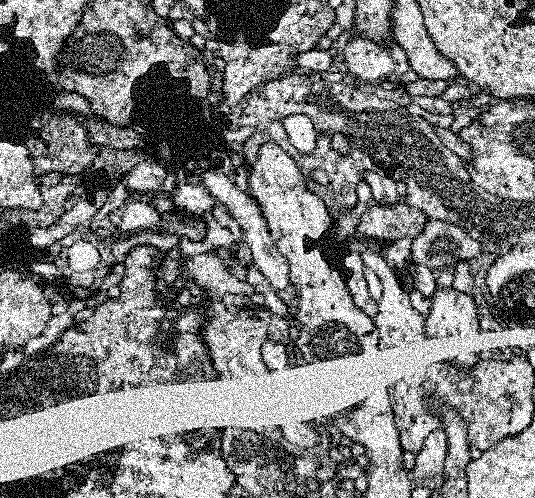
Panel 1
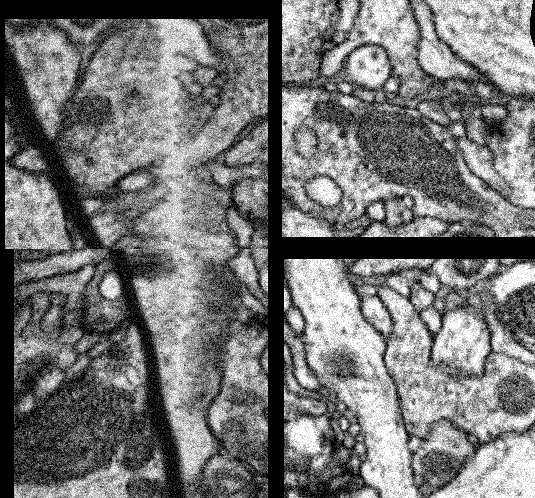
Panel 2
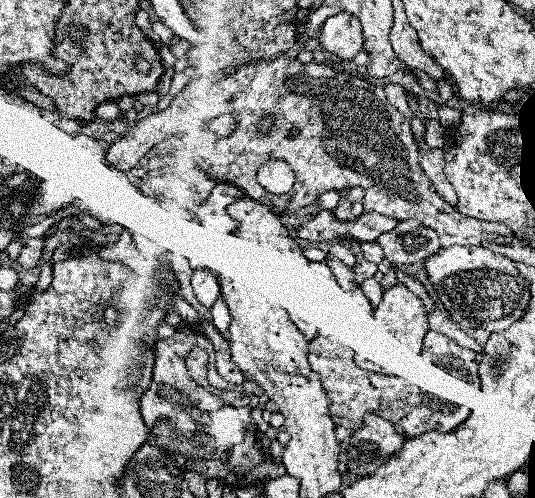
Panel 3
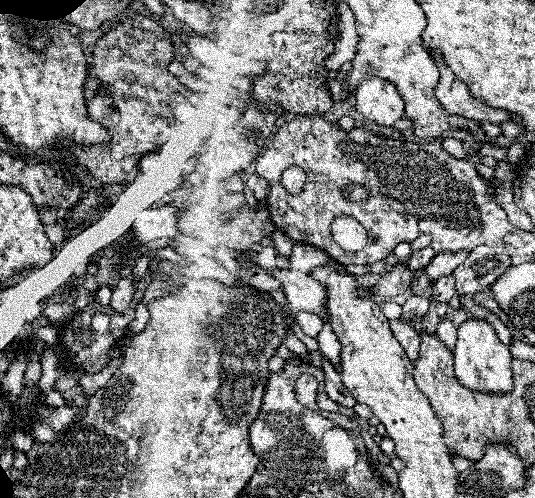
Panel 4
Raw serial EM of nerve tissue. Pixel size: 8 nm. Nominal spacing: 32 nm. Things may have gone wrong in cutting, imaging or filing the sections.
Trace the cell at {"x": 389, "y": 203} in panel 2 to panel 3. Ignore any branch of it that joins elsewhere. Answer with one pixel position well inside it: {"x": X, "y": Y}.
{"x": 345, "y": 212}

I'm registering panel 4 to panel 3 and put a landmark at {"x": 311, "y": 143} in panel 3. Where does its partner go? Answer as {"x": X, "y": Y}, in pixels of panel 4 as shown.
{"x": 375, "y": 202}

